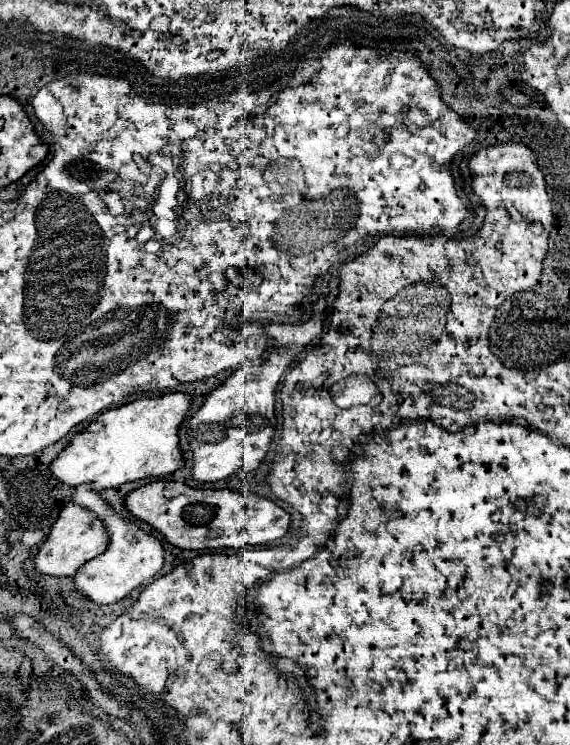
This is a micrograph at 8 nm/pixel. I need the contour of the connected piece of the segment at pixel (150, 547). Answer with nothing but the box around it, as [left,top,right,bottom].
[71,485,163,605]

